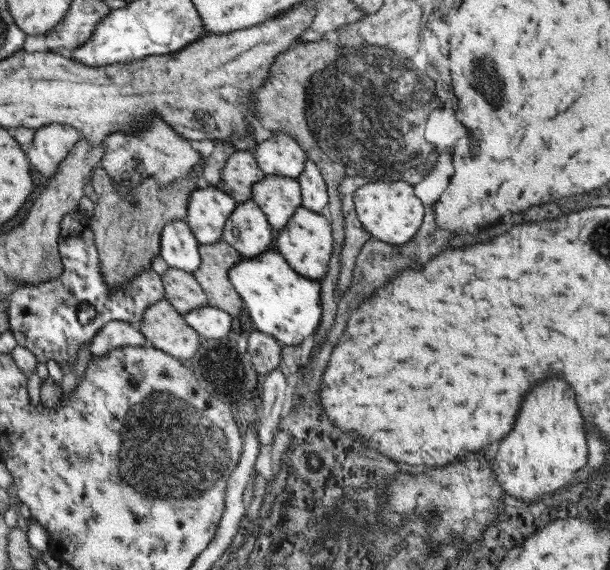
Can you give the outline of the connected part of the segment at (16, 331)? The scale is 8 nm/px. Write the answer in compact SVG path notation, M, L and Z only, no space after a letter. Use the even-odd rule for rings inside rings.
M80 210L64 214L60 222L60 242L58 243L63 272L58 278L38 284L18 284L8 296L9 332L16 338L18 346L28 348L42 364L48 360L76 362L82 346L88 346L100 333L103 326L111 321L123 321L138 326L148 306L164 299L162 278L156 271L144 270L132 282L120 284L118 288L108 288L102 278L100 258L94 244L94 232L90 227L91 218L85 219ZM85 303L94 307L95 318L86 325L78 321L79 307Z

